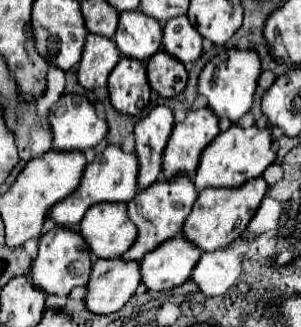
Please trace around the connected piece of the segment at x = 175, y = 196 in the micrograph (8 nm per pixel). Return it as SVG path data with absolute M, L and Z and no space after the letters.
M176 176L174 180L168 180L168 182L160 180L160 182L152 184L150 188L138 192L128 202L128 218L138 228L138 238L130 246L130 250L126 254L122 254L122 260L140 262L148 252L158 248L162 242L178 236L182 232L182 220L186 220L186 216L190 214L190 208L194 204L196 196L198 196L198 192L196 192L190 176L182 176L182 178Z

